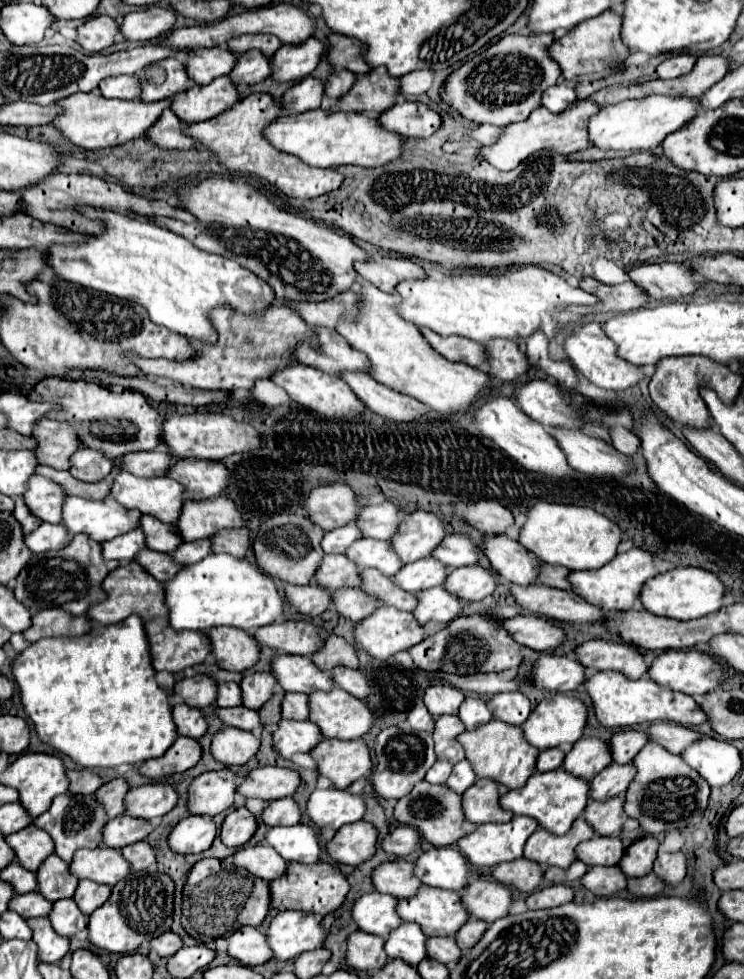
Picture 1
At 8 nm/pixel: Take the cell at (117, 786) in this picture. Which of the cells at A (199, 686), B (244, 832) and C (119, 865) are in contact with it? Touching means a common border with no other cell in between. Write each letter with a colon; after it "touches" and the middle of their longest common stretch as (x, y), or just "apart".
A: apart
B: apart
C: apart

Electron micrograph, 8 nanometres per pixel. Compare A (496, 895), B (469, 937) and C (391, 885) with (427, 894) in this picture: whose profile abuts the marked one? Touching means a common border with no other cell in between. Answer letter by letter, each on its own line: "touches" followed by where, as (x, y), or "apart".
A: touches (463, 905)
B: touches (461, 926)
C: touches (411, 895)

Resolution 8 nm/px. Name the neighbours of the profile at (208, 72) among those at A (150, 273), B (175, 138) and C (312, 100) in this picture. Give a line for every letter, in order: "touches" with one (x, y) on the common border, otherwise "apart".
A: apart
B: apart
C: apart

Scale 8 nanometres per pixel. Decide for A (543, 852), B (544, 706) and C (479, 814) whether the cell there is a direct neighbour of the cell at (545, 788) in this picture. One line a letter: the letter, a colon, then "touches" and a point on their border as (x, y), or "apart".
A: touches (560, 834)
B: apart
C: touches (504, 808)

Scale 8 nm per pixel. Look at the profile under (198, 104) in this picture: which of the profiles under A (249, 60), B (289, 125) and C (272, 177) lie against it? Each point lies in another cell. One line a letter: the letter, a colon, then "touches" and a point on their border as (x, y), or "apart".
A: touches (232, 81)
B: apart
C: touches (213, 116)

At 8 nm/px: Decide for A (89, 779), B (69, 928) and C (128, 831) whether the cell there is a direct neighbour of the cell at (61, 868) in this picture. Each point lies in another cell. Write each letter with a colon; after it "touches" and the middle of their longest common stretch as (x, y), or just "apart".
A: apart
B: touches (62, 898)
C: apart

